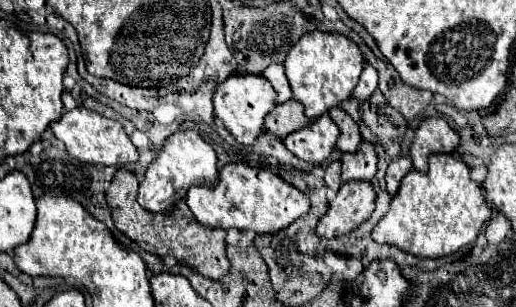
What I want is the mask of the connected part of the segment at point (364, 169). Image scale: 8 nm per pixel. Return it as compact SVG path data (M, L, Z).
M361 141L355 153L343 153L343 181L371 181L377 173L377 153L371 141Z

